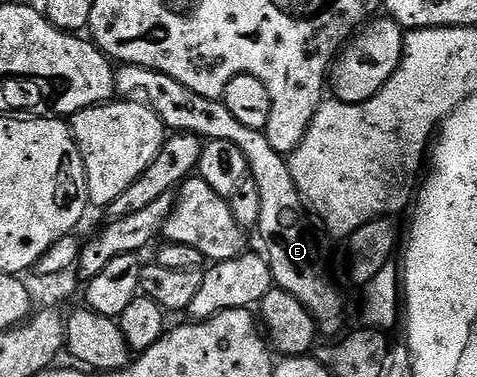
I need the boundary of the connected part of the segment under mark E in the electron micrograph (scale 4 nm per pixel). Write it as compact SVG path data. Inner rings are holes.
M120 64L115 75L115 92L120 98L147 104L159 114L168 130L192 133L195 137L207 141L237 143L237 147L245 151L250 176L257 183L257 191L261 191L261 219L257 234L259 233L264 247L267 248L265 256L271 268L272 282L293 295L311 312L320 334L338 334L340 330L337 323L345 323L345 297L329 295L331 291L323 287L319 275L323 264L331 261L333 257L327 250L328 234L305 204L297 183L293 183L288 158L278 153L273 143L269 143L266 132L245 127L245 123L238 121L233 111L229 111L229 107L225 107L220 98L197 95L197 91L189 91L189 87L177 83L177 79L169 79L169 75L156 69Z

